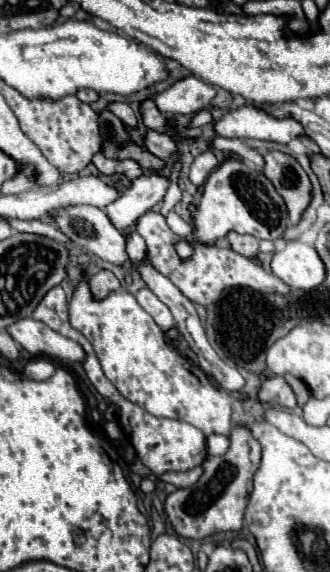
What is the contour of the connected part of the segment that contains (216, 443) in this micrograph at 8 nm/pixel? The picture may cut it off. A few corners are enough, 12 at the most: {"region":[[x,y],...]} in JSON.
{"region":[[208,435],[208,455],[224,455],[228,435]]}

